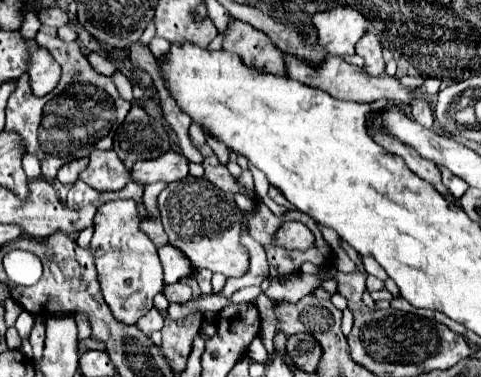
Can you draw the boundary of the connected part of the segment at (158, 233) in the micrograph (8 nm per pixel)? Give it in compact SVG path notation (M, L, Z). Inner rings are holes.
M141 220L141 232L145 232L153 240L153 244L157 248L169 244L169 240L165 238L165 232L163 232L163 226L161 226L159 220Z

